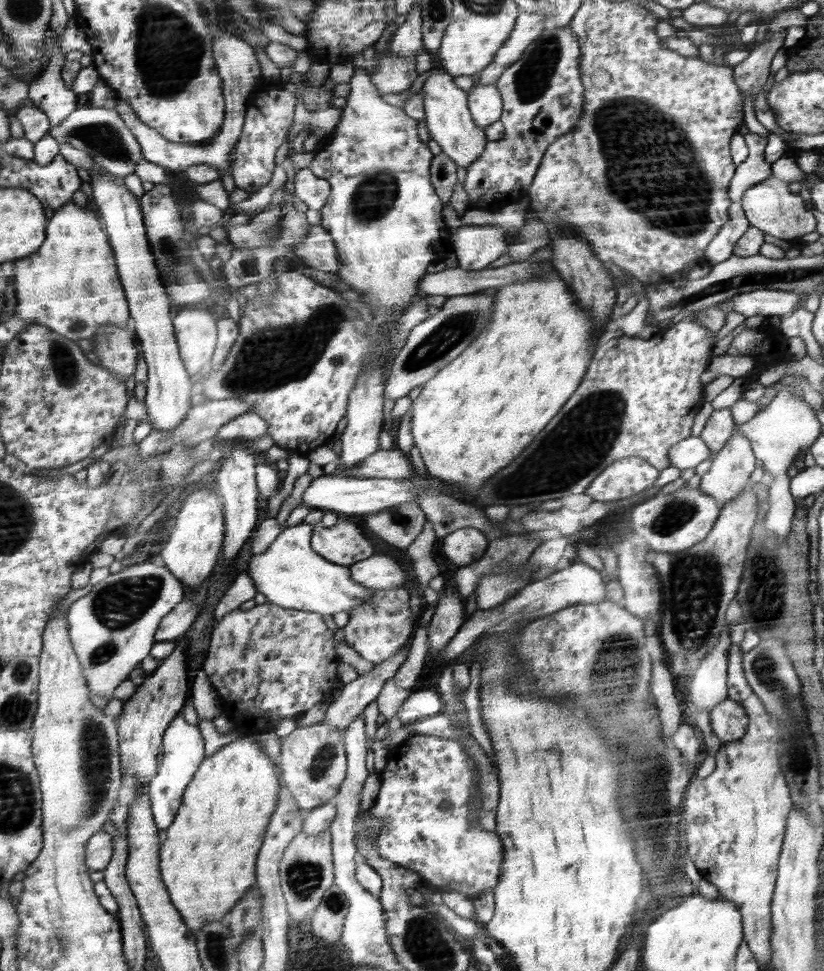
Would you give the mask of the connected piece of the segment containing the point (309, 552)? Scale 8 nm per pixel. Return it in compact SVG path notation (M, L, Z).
M306 522L295 524L292 528L281 530L281 534L266 548L263 554L253 556L248 572L254 581L257 592L261 592L271 603L283 606L284 608L294 608L318 614L336 614L336 612L348 612L354 610L356 606L361 606L364 602L372 600L374 588L366 587L352 578L349 566L333 564L321 558L311 548L311 537L313 526Z

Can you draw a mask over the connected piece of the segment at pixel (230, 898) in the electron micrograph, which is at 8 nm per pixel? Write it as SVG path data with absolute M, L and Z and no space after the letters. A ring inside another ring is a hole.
M241 731L238 739L206 757L186 791L174 824L167 829L168 838L162 846L162 878L172 893L174 905L196 934L200 934L208 921L229 920L234 905L257 884L257 876L254 878L256 856L280 797L280 780L274 770L274 762L264 754L256 738Z

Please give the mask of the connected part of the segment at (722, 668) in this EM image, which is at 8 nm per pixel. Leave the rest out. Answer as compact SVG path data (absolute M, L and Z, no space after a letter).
M731 626L722 630L722 638L718 638L714 650L702 657L700 666L696 668L690 682L690 696L696 705L696 711L706 709L710 712L718 703L728 697L729 649L733 646Z

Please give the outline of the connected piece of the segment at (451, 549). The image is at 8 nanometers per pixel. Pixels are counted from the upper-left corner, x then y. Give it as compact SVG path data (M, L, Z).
M460 528L443 539L439 546L446 558L459 568L479 560L486 552L489 540L474 528Z

